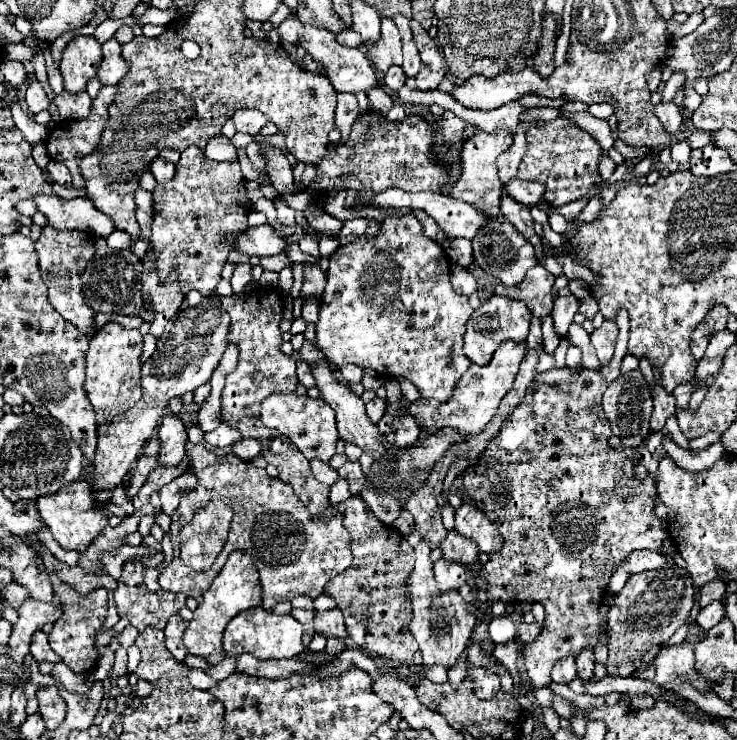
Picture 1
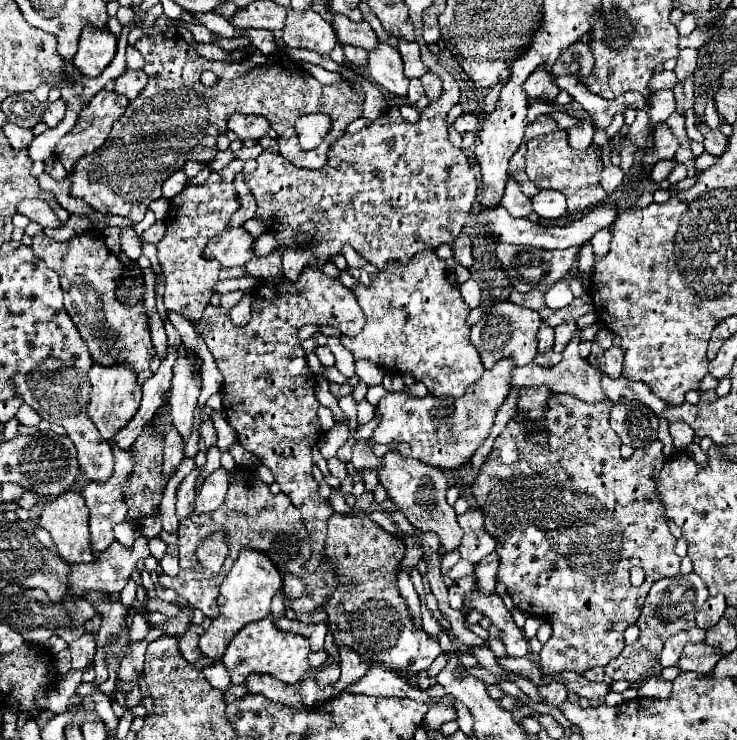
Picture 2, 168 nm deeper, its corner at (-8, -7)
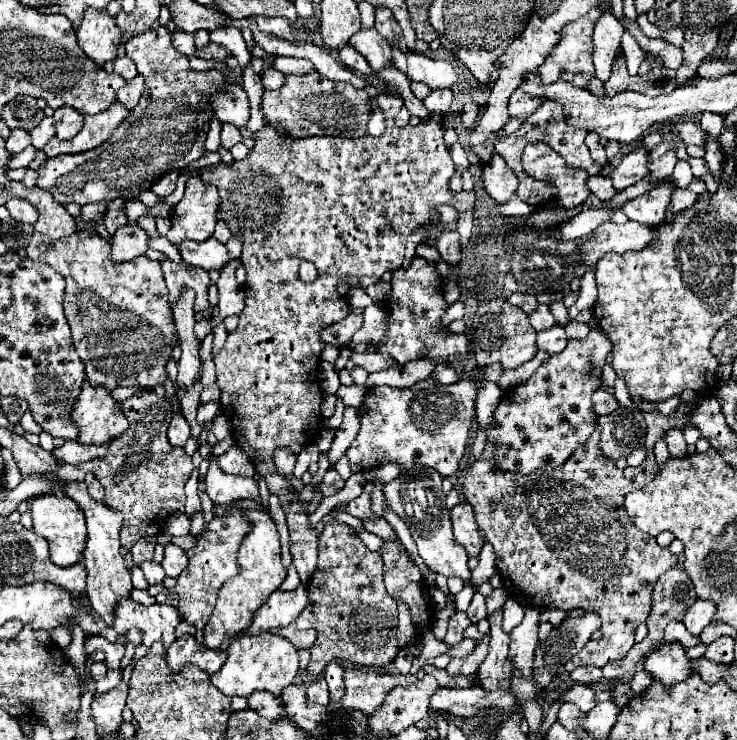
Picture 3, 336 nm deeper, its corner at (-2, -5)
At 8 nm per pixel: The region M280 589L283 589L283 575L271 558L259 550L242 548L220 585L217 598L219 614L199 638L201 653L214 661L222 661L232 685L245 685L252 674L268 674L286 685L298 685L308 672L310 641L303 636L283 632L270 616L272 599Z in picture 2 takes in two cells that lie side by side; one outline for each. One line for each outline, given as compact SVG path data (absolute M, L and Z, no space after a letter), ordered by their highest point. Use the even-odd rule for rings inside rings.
M250 547L242 548L230 573L220 585L220 594L217 598L219 614L212 619L210 628L199 638L201 653L214 661L222 660L232 637L251 622L271 615L272 599L280 589L283 589L283 575L271 558L260 553L259 550L253 550Z
M269 616L251 622L232 637L221 661L230 674L232 685L245 685L252 674L268 674L285 682L286 685L298 685L310 668L308 664L310 651L310 641L303 636L283 632L277 628L275 621Z

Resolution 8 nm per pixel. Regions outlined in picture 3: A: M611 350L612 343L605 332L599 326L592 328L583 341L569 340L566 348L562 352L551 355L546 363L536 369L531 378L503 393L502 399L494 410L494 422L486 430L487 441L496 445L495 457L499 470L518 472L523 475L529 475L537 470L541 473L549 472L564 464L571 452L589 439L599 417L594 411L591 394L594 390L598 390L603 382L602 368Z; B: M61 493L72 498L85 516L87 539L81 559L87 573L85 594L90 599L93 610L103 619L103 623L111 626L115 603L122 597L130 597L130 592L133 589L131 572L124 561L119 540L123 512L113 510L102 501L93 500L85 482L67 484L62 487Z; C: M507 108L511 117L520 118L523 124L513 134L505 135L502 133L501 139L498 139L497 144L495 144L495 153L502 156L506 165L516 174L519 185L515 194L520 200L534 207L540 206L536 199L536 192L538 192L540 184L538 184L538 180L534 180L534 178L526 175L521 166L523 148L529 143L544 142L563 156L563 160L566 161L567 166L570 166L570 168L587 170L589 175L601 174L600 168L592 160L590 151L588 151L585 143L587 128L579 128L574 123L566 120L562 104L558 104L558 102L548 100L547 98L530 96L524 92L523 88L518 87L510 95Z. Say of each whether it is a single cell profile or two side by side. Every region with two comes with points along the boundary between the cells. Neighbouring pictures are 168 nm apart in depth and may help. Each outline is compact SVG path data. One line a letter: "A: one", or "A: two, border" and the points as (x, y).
A: one
B: one
C: two, border (547, 99), (535, 110), (523, 121)

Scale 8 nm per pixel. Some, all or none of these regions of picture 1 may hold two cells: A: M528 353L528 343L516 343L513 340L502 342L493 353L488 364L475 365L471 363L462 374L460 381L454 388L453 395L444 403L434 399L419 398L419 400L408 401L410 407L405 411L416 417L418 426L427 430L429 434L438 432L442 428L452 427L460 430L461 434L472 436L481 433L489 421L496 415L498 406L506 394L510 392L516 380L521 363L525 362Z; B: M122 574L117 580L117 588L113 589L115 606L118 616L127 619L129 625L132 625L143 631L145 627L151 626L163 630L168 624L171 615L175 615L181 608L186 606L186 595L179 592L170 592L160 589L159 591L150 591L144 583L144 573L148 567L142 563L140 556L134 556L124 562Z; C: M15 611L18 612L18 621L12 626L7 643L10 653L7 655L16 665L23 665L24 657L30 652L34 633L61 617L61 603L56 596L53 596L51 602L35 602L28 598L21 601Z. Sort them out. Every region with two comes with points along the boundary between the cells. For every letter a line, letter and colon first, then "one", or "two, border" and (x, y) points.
A: one
B: one
C: one

